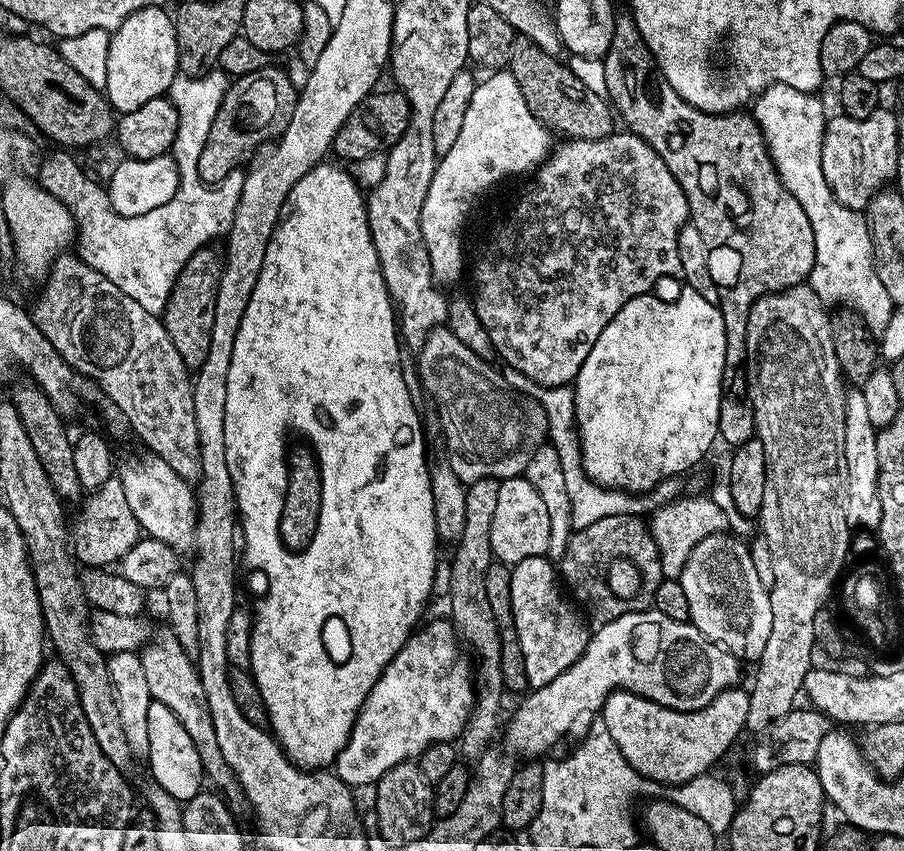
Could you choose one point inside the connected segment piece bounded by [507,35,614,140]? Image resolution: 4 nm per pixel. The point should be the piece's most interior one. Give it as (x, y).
(558, 98)

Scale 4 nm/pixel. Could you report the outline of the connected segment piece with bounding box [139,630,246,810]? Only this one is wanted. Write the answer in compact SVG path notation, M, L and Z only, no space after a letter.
M170 630L155 633L154 639L145 644L139 653L142 670L146 670L146 683L150 685L150 694L153 700L162 702L186 726L186 732L196 744L198 758L204 767L207 783L219 795L224 797L229 808L239 810L245 807L244 791L230 766L226 766L226 758L222 758L222 749L218 747L218 738L214 734L214 722L210 718L210 706L206 702L206 690L202 690L200 676L196 672L196 665L186 650L176 641Z

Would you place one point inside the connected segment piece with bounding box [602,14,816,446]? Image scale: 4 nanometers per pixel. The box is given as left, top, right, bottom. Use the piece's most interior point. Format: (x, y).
(759, 240)

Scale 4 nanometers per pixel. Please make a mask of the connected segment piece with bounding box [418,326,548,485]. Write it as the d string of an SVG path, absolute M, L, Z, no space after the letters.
M446 326L432 331L418 356L420 383L423 391L436 399L434 411L440 415L440 425L444 428L442 440L448 443L448 465L465 485L479 480L495 478L502 481L524 476L531 456L548 440L546 414L539 402L514 390L510 382L506 382L503 371L499 367L491 368L488 363L485 357L474 354L470 346L458 342L456 335Z

